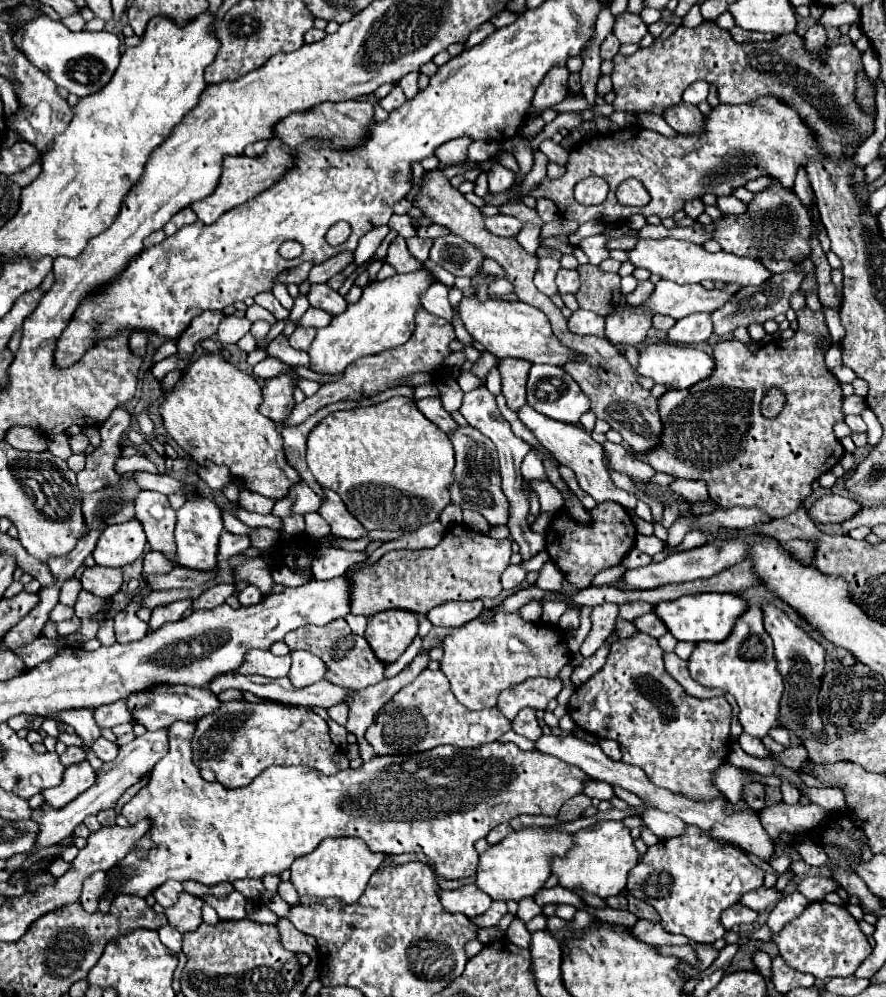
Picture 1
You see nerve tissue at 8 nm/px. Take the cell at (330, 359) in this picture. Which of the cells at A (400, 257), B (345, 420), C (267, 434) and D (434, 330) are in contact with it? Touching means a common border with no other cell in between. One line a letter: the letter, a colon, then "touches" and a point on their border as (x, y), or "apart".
A: touches (410, 272)
B: apart
C: apart
D: touches (387, 348)

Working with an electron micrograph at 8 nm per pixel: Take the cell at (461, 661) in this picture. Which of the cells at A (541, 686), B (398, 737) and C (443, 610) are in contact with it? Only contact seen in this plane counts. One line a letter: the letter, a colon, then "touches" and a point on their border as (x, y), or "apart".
A: touches (521, 682)
B: touches (456, 697)
C: touches (469, 620)

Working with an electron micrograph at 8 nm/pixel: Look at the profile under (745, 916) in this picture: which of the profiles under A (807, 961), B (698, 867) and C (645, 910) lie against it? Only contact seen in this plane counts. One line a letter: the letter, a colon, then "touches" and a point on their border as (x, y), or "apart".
A: apart
B: touches (720, 915)
C: apart

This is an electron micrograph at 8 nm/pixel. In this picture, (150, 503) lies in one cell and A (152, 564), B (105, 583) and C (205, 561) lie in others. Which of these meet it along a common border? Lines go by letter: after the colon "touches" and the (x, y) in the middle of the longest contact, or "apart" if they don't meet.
A: touches (164, 554)
B: apart
C: touches (173, 536)

